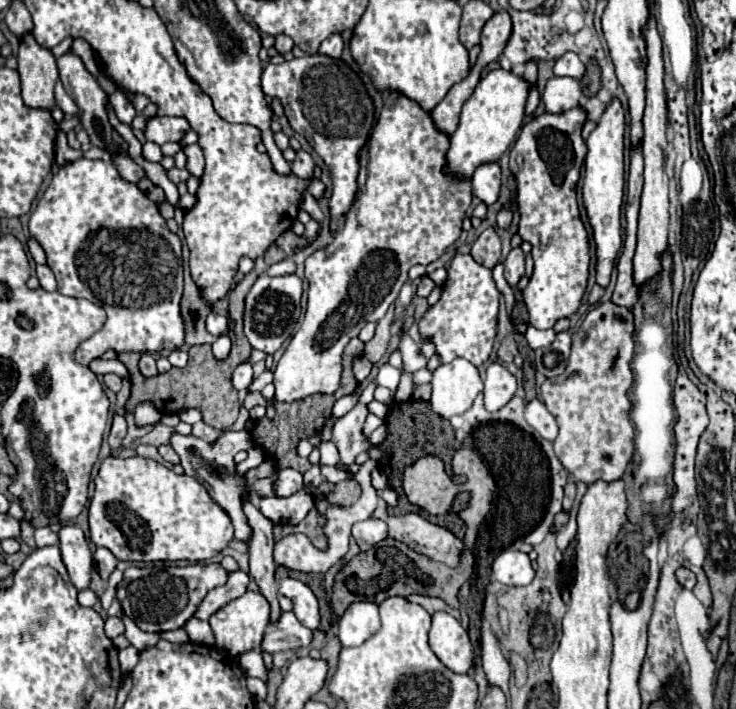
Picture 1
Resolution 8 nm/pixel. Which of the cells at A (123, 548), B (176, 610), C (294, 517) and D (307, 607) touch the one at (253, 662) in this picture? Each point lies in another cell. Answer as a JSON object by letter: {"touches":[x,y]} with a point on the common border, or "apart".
{"A":"apart","B":"apart","C":"apart","D":"apart"}

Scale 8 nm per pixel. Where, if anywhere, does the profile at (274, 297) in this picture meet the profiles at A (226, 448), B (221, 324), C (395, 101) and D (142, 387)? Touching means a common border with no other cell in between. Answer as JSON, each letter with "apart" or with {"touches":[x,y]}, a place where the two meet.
{"A":"apart","B":"apart","C":{"touches":[297,328]},"D":{"touches":[244,310]}}

